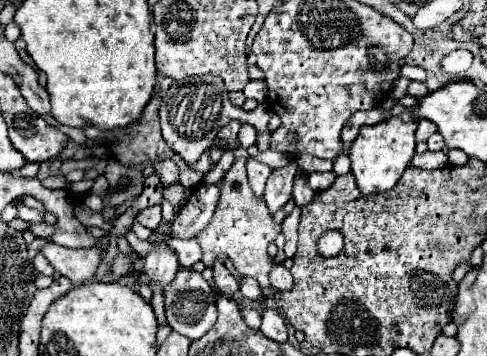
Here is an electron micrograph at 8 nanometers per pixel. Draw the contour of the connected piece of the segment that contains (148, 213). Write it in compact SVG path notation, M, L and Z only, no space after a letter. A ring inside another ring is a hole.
M152 205L152 207L146 207L142 209L138 215L136 215L136 221L148 229L156 229L160 225L160 205Z

